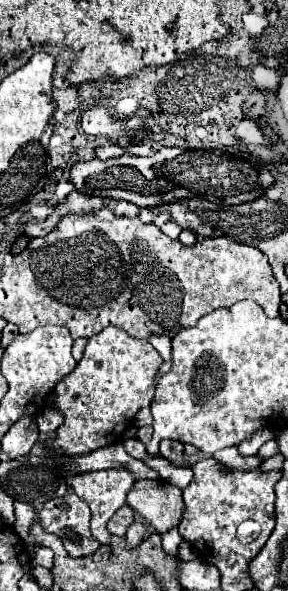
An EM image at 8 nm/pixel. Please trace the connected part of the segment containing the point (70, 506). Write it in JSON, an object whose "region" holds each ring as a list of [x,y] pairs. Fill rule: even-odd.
{"region":[[[72,490],[42,506],[40,524],[46,532],[56,534],[74,558],[90,556],[102,548],[90,532],[90,508]]]}

